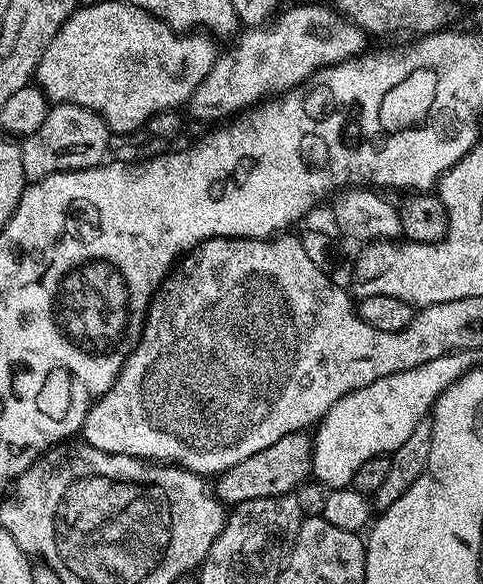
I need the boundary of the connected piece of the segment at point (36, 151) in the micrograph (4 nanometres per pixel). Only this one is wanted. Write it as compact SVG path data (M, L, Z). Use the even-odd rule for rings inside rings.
M55 103L49 109L42 128L23 139L22 168L25 179L34 183L40 178L63 170L85 170L101 165L109 157L108 137L110 131L100 114L95 114L90 108L82 108L78 104Z

